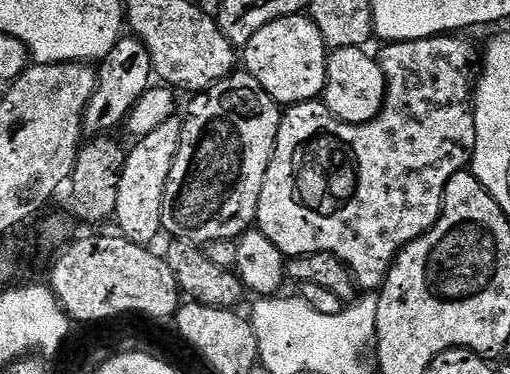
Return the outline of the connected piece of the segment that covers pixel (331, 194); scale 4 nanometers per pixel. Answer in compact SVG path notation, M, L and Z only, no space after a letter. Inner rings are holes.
M445 34L443 36L431 36L430 38L422 38L421 40L413 40L411 38L400 38L395 42L388 42L384 48L384 53L379 53L378 59L381 64L390 66L390 75L388 76L388 93L384 99L384 109L380 111L374 120L366 122L365 124L347 124L341 120L335 120L330 114L330 110L322 102L316 100L308 100L305 104L291 105L280 117L280 129L278 130L278 138L276 139L276 145L274 146L274 154L272 155L272 161L270 166L266 170L266 178L262 182L262 194L258 198L258 210L256 211L255 227L260 228L259 235L265 240L274 242L274 246L285 258L291 258L293 256L301 256L302 254L318 254L319 252L329 252L338 257L343 264L348 265L348 269L352 271L352 275L355 276L357 285L364 286L372 280L372 248L392 248L391 250L399 250L405 248L410 242L414 242L422 234L426 234L432 229L438 222L438 218L442 214L442 202L444 201L444 195L446 194L446 182L450 182L450 178L454 178L454 174L465 171L472 163L472 155L476 149L476 110L474 107L474 68L472 72L472 63L477 63L478 52L472 49L472 44L468 40L463 40L465 37L460 34Z

